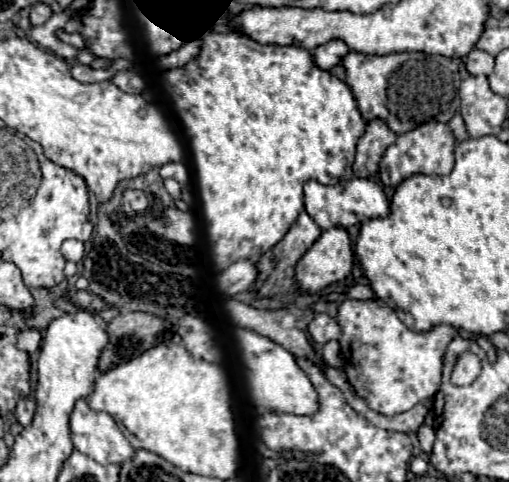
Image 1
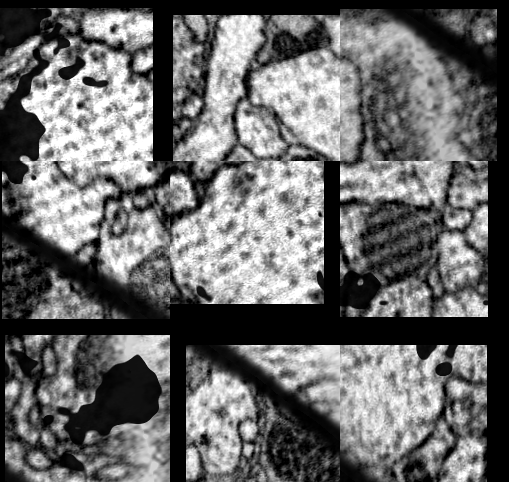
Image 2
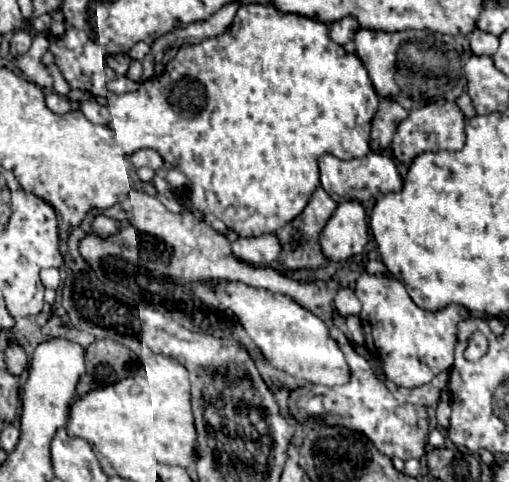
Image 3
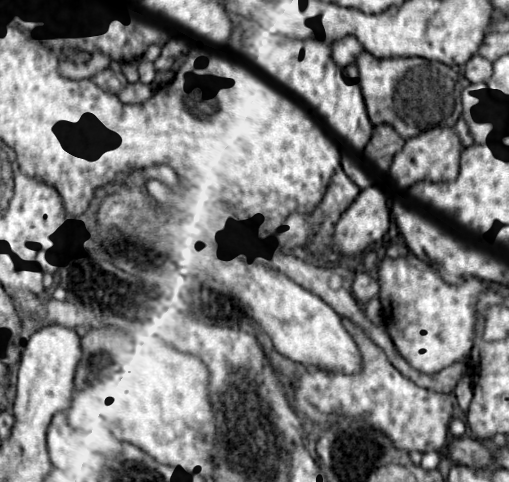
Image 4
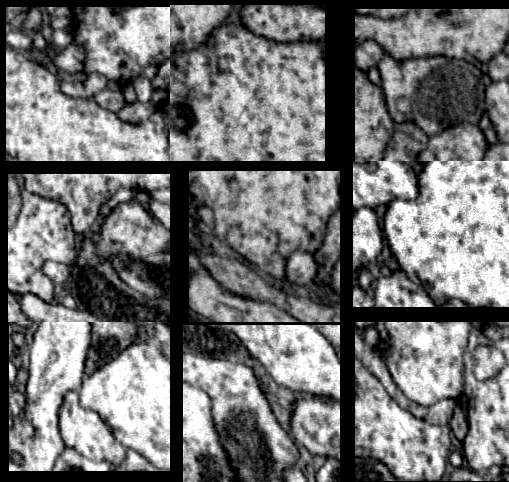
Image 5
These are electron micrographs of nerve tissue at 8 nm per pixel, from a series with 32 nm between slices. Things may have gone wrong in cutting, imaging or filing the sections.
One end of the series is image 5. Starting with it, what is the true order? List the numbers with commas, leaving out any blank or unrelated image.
5, 4, 1, 3, 2

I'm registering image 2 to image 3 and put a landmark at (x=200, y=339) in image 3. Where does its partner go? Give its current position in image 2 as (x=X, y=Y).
(x=378, y=34)

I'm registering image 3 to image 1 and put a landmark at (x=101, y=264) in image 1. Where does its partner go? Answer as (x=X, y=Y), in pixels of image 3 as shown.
(x=78, y=293)

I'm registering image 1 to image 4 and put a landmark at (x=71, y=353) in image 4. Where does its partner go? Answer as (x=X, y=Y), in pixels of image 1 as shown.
(x=96, y=339)

